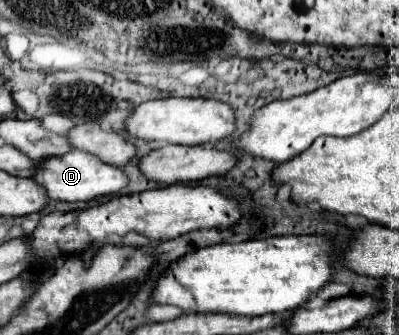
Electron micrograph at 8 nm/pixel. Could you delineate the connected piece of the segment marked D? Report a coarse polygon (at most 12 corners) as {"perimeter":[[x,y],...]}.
{"perimeter":[[71,150],[33,180],[51,200],[87,202],[129,184],[121,168]]}

